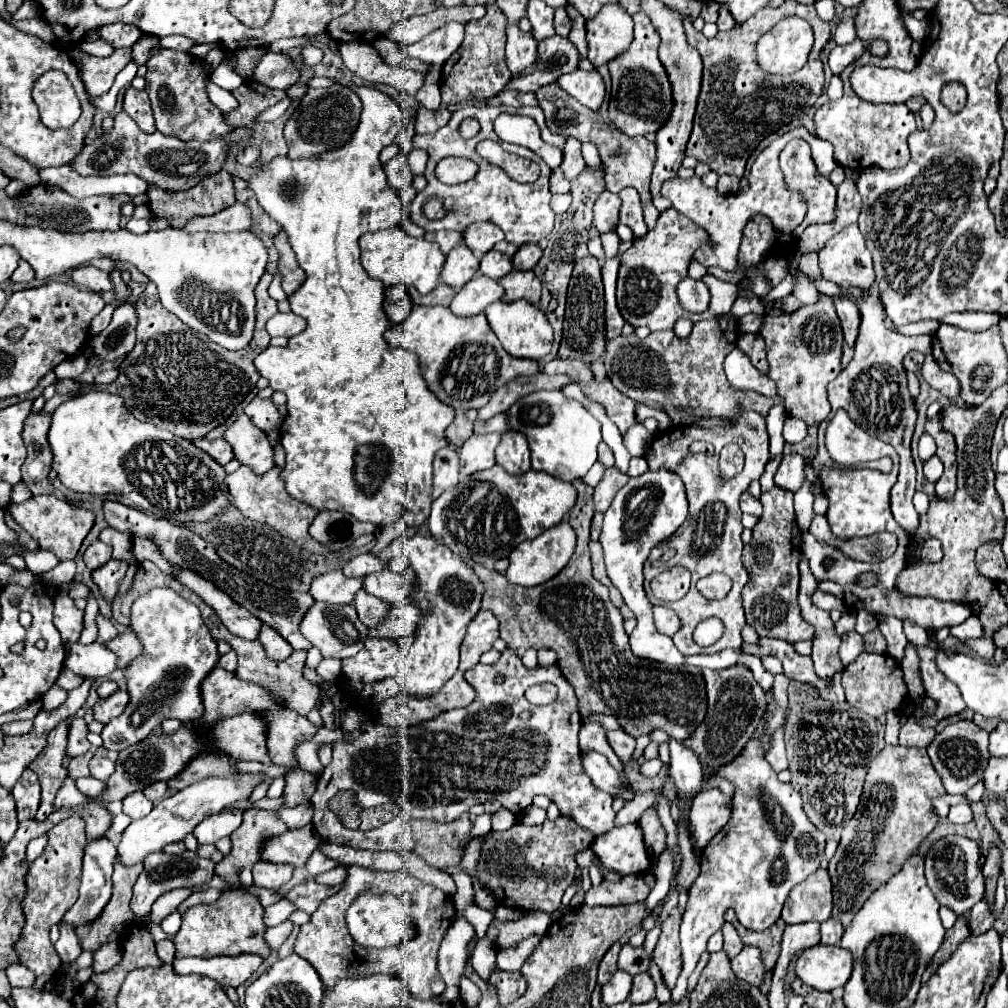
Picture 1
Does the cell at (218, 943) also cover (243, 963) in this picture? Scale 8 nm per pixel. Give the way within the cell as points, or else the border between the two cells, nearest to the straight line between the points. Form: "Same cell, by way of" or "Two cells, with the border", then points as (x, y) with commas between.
Two cells, with the border (175, 959), (187, 957), (203, 959), (223, 958), (245, 953), (255, 954), (263, 959)

